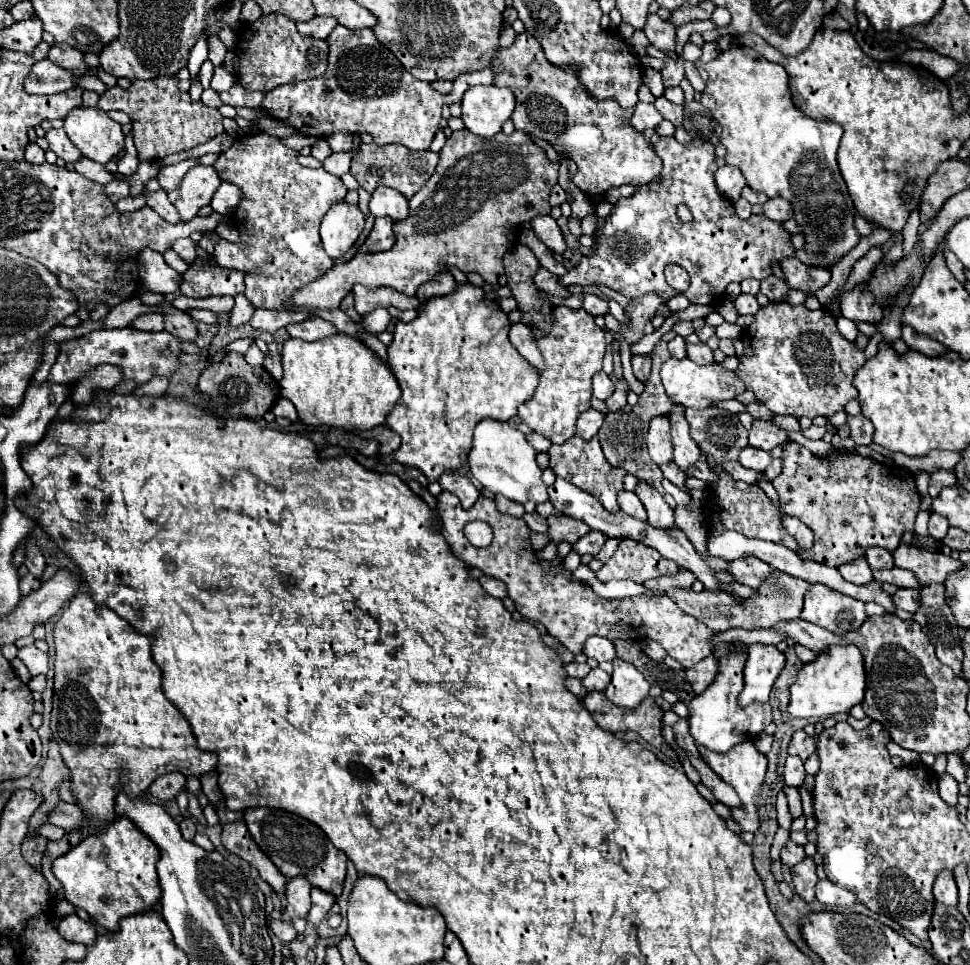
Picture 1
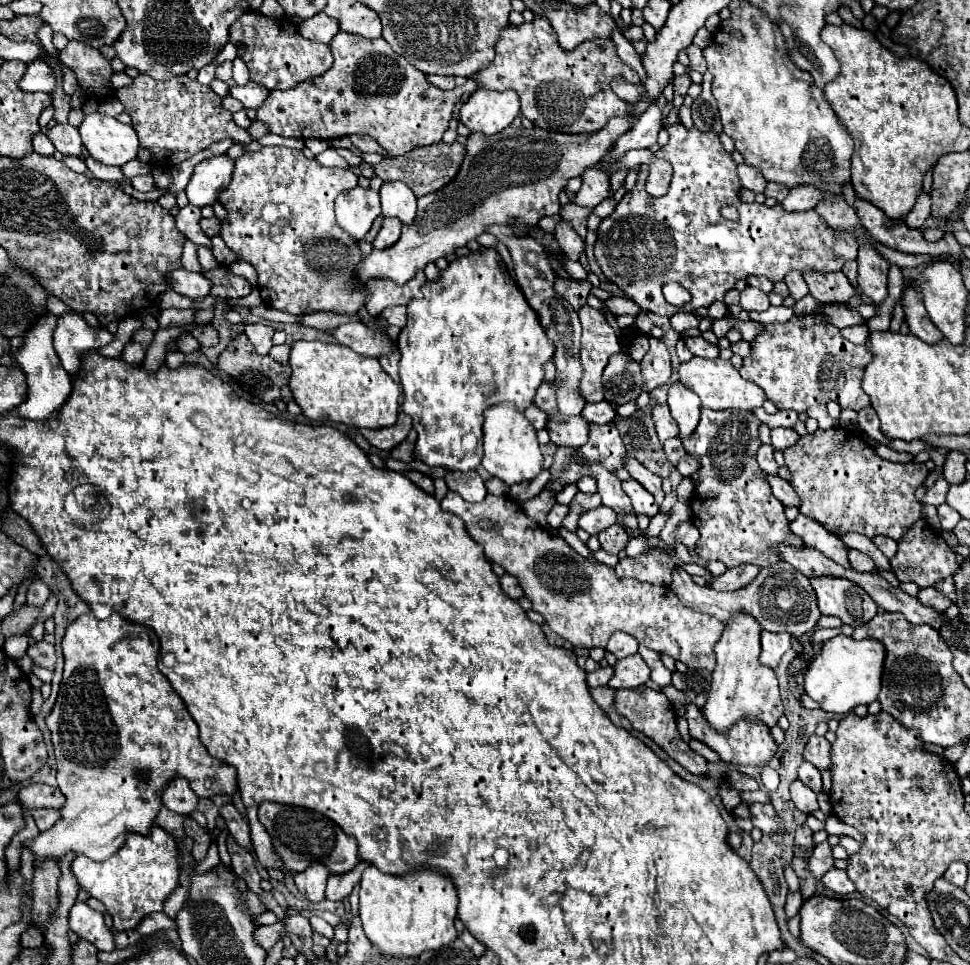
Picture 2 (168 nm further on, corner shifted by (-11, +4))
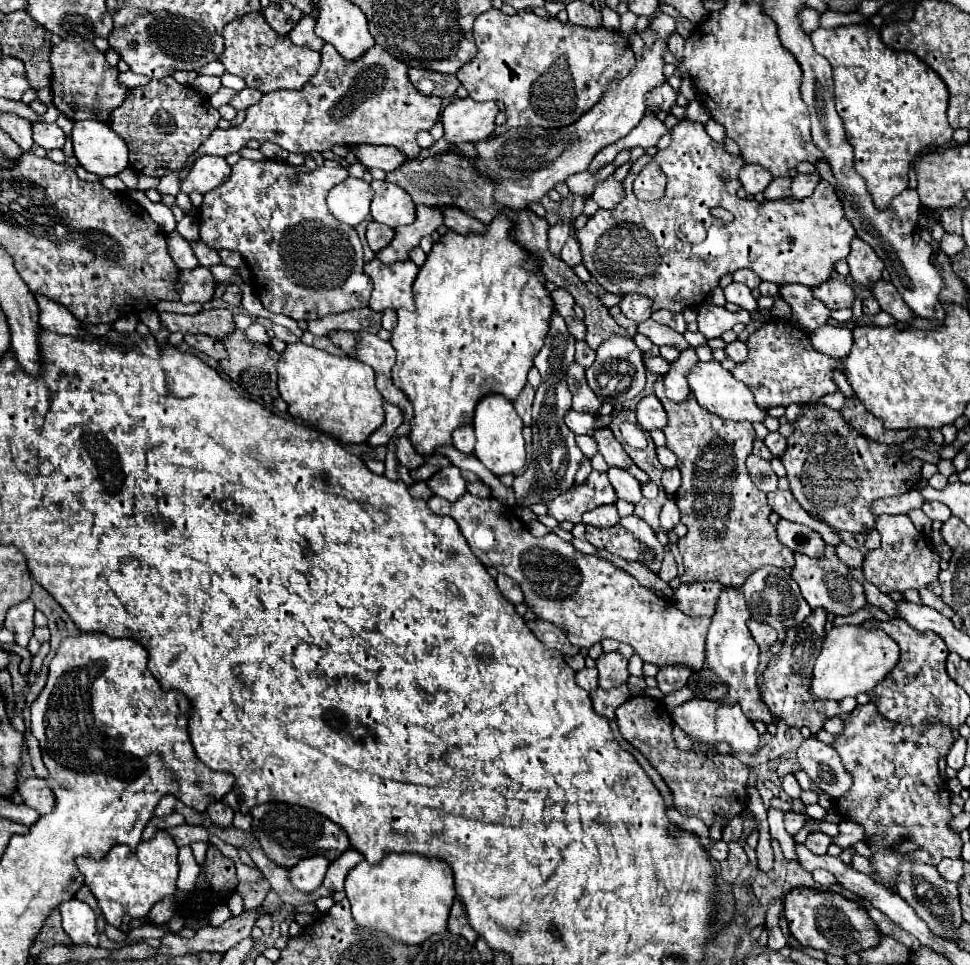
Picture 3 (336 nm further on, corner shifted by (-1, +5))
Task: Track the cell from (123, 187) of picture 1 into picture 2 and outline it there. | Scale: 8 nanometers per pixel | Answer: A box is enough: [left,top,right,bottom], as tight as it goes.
[131,174,155,192]

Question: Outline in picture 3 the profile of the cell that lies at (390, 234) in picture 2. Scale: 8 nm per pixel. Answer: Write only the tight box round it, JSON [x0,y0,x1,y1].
[367,221,393,251]

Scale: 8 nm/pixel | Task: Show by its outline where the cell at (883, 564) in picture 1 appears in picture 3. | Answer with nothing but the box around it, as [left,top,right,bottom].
[855,529,881,549]

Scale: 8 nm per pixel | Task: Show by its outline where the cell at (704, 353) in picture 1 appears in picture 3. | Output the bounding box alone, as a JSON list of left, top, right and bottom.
[637,319,691,351]

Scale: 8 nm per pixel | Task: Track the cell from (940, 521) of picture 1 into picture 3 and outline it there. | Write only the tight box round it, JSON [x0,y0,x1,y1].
[921,501,951,523]

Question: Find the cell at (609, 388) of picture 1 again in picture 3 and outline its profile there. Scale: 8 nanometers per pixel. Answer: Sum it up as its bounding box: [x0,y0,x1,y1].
[585,337,645,405]

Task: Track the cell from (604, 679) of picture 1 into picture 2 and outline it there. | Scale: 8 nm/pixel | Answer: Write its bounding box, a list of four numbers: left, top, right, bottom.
[587,666,613,688]

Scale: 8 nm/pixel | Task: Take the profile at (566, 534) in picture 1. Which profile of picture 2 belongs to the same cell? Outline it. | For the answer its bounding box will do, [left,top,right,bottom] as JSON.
[579,506,617,534]

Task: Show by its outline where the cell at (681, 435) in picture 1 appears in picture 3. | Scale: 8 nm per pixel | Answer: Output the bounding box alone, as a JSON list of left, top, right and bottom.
[663,349,697,403]

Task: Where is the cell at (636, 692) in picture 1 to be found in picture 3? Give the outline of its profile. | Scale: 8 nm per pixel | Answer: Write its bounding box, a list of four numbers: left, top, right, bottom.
[597,653,629,689]

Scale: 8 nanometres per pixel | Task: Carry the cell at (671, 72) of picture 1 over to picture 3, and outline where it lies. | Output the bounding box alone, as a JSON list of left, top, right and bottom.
[647,83,677,111]

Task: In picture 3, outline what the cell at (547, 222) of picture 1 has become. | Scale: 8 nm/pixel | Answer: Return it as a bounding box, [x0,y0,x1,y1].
[561,237,581,267]

